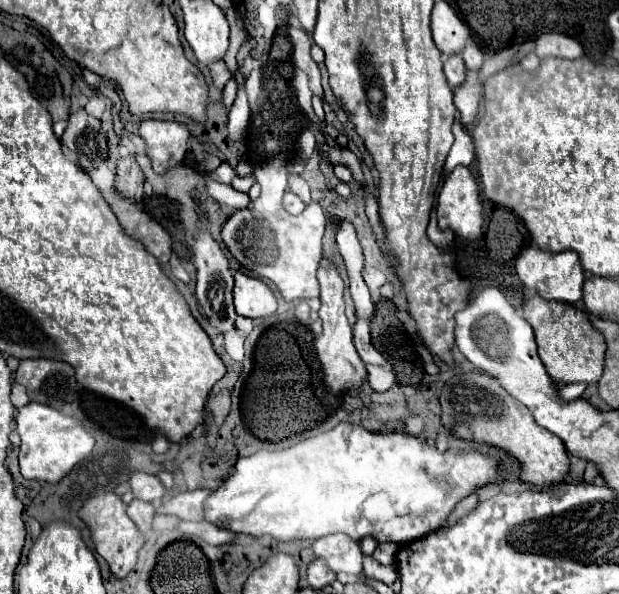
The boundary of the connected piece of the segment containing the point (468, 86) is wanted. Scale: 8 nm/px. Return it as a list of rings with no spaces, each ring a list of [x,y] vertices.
[[[468,71],[464,85],[460,85],[460,89],[454,89],[454,105],[460,113],[462,129],[472,125],[472,121],[476,119],[480,97],[482,97],[482,83],[478,71]]]

